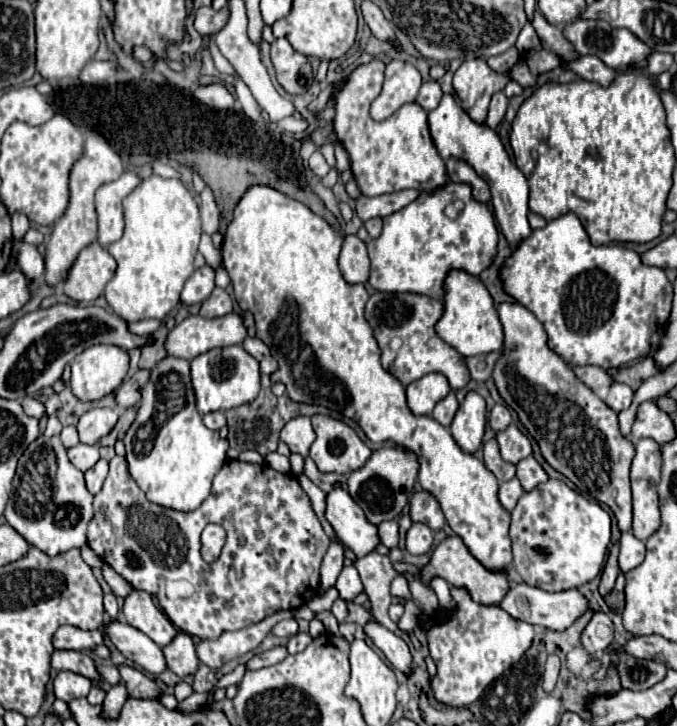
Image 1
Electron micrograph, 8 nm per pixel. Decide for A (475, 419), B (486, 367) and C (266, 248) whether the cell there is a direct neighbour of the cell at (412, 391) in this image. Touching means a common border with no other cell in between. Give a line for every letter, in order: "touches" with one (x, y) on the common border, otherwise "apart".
A: apart
B: apart
C: touches (409, 408)

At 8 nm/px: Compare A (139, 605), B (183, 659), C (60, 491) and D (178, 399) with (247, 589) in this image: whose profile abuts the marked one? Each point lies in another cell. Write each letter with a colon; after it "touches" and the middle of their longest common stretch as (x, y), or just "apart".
A: touches (158, 606)
B: touches (186, 632)
C: touches (91, 519)
D: touches (166, 506)

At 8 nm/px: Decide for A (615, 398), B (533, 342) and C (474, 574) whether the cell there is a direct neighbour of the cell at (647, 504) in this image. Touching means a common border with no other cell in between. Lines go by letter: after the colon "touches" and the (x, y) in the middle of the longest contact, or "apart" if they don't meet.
A: apart
B: touches (630, 486)
C: apart

